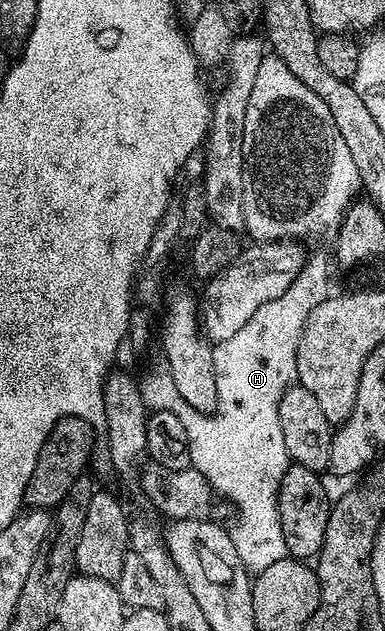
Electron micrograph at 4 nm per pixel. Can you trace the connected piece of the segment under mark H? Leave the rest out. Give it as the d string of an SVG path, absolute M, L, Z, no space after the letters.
M325 256L306 259L300 274L279 298L259 306L255 314L231 338L220 341L212 349L215 370L217 406L212 414L206 414L191 406L181 408L177 404L174 414L182 419L189 439L192 467L203 476L218 497L230 500L237 507L237 529L231 535L235 542L235 554L250 573L258 574L287 556L283 529L277 509L277 491L280 480L291 463L287 446L283 446L283 430L279 430L279 398L297 380L297 347L307 322L307 314L331 295L329 288L329 260Z

